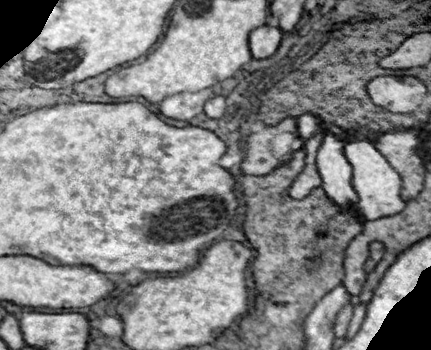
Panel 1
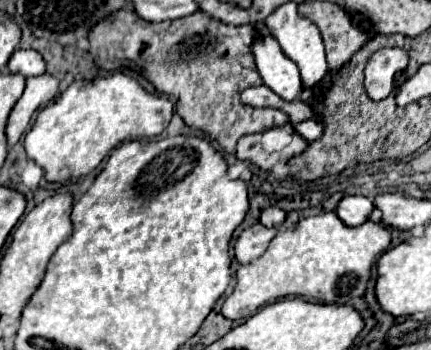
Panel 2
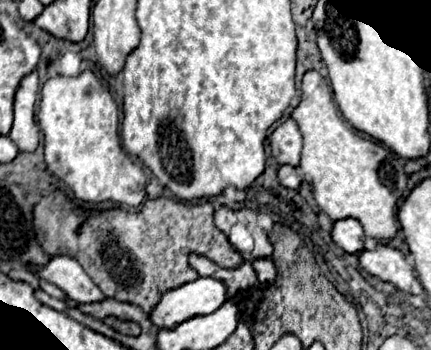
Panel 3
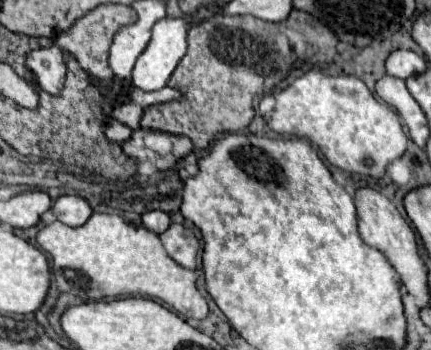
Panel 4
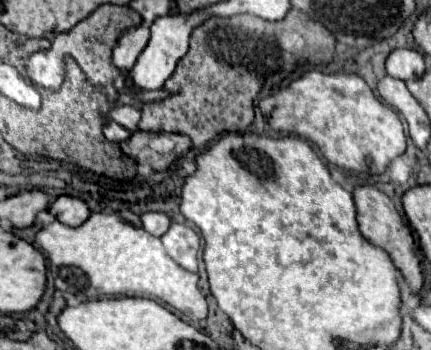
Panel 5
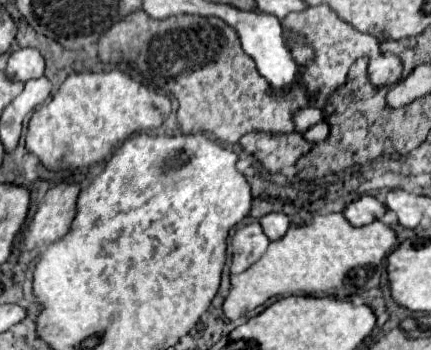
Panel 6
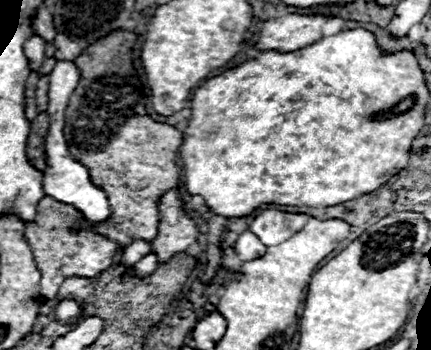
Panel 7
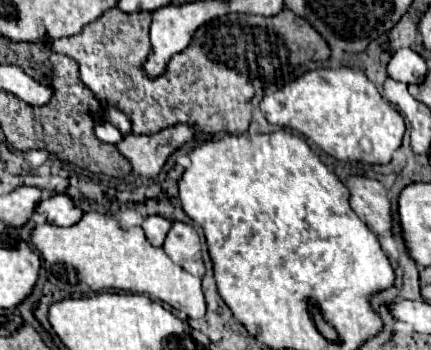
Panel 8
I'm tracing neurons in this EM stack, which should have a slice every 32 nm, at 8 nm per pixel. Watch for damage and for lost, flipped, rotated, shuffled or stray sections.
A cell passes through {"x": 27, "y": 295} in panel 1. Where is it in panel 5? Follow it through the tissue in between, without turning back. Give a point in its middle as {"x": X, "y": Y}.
{"x": 378, "y": 219}

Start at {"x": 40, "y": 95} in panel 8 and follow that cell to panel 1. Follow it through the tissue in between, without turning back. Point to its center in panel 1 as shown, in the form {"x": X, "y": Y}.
{"x": 416, "y": 50}

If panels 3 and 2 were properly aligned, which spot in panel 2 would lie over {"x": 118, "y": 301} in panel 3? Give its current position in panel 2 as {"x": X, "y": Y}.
{"x": 215, "y": 16}

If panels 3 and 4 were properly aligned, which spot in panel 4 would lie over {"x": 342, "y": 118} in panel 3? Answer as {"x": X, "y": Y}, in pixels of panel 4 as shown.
{"x": 151, "y": 298}

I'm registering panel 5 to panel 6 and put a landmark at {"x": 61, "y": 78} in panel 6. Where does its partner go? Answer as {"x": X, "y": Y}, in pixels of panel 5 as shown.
{"x": 369, "y": 78}

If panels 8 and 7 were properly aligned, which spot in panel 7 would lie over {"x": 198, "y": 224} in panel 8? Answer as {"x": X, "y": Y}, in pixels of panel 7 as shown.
{"x": 258, "y": 205}

